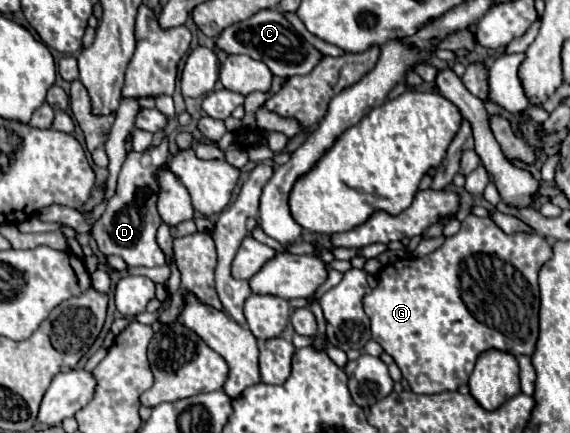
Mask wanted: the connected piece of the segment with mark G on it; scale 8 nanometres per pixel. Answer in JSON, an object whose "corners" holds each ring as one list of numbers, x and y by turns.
{"corners":[[470,214,464,222,458,234,450,236,444,240,444,244,434,250,432,254,424,256,424,258,400,258,394,264,388,264,382,272,380,272,380,280,378,286,364,298,364,310,372,322,372,338,384,348,384,352,388,352,394,362,398,364,398,368,402,370,402,376,408,380,410,390,416,394,440,394,446,390,458,390,458,386,468,384,468,378,476,366,476,360,482,352,486,350,500,350,500,352,508,352,518,356,532,356,536,350,536,342,538,342,538,312,540,312,540,290,538,290,538,270,544,262,548,262,552,258,552,246,548,244,548,240,536,232,518,232,518,234,506,234,502,232,490,218,478,218,474,214]]}

